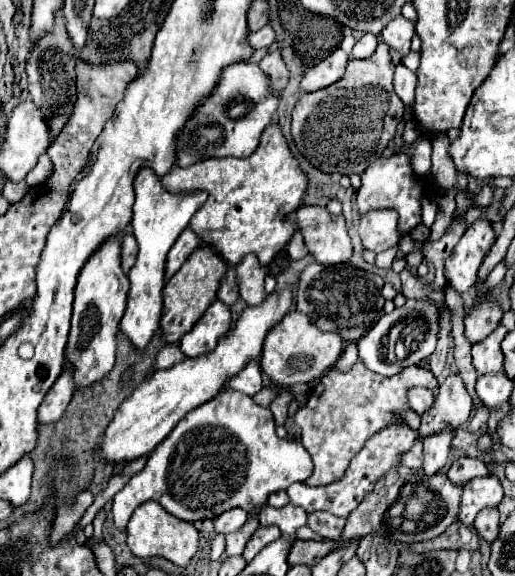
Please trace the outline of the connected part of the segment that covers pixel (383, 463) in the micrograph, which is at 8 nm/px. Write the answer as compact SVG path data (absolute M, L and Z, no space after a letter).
M397 423L387 425L385 429L377 431L371 437L371 441L353 457L345 475L339 481L329 483L329 485L317 485L317 487L309 487L305 483L293 483L287 489L287 493L291 497L291 503L303 507L307 513L329 511L337 517L349 517L351 511L355 511L357 505L365 499L365 495L371 493L371 487L385 475L385 471L401 465L401 455L407 453L413 447L417 437L419 437L419 431L415 431L407 425L397 425Z

